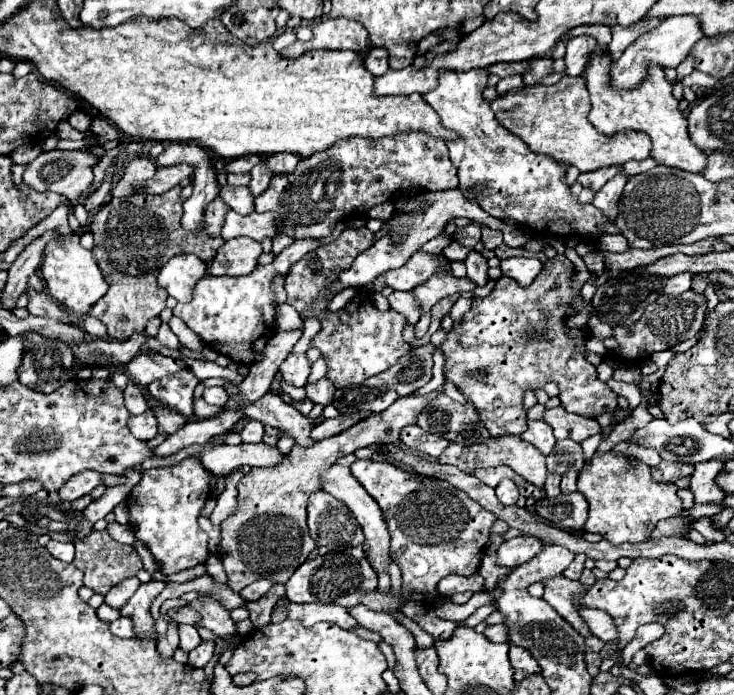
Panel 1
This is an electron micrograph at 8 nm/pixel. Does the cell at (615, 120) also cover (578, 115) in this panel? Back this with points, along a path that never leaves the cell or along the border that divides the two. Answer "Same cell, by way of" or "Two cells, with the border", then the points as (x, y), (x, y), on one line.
Two cells, with the border (583, 77), (589, 91), (591, 103), (588, 115), (590, 123), (604, 135), (612, 136), (623, 130), (647, 133), (652, 142), (651, 157)

